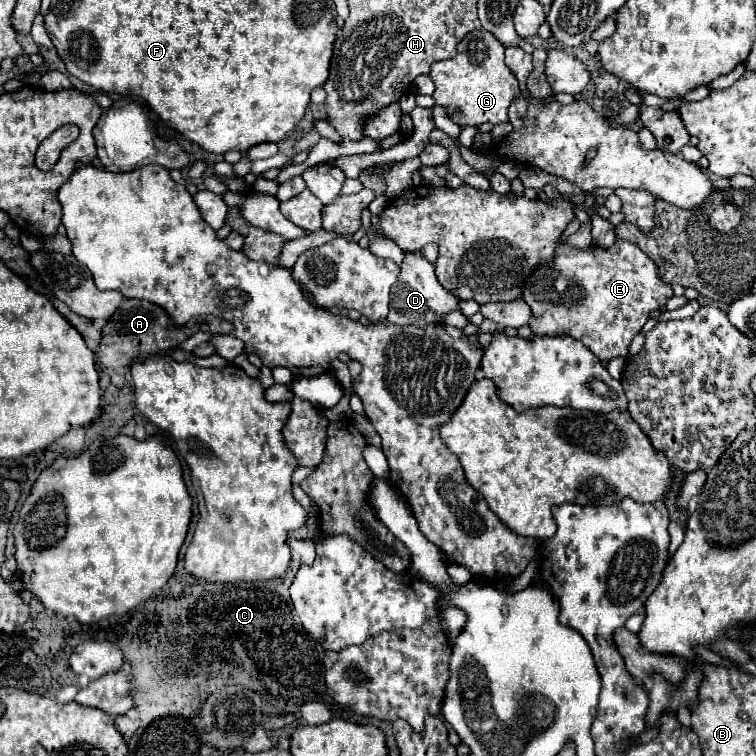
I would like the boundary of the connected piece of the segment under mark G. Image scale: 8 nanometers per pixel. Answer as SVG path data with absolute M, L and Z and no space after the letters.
M485 29L467 33L459 45L457 55L449 61L437 61L431 65L431 79L435 83L433 99L449 111L449 117L461 127L483 123L505 123L507 109L519 91L519 83L503 61L505 45Z

